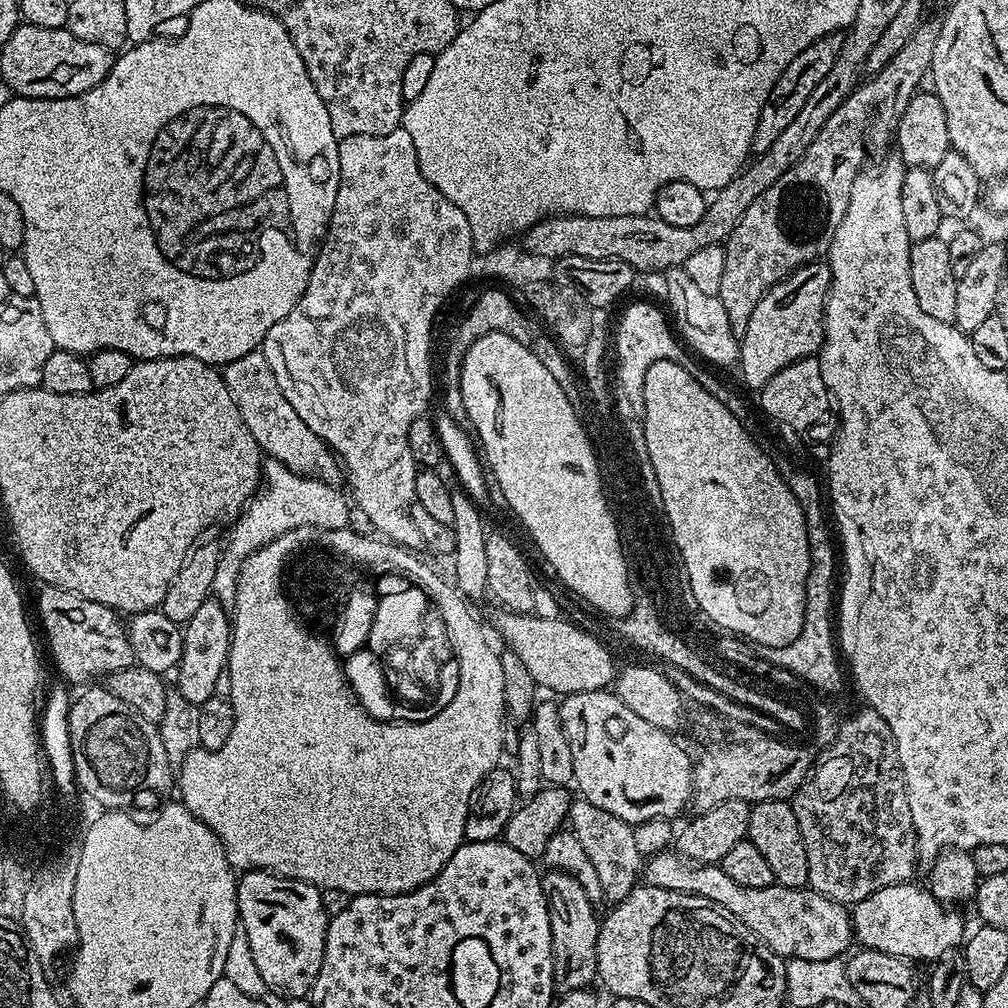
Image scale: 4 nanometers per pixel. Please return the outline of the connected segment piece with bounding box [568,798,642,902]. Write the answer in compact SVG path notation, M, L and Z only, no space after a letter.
M583 798L573 799L568 820L570 830L578 834L578 842L582 842L586 854L590 854L590 862L594 862L604 896L612 899L612 902L624 900L637 887L642 876L642 858L634 843L632 825L622 822L622 818L614 818L614 814L606 814L606 810L601 810Z

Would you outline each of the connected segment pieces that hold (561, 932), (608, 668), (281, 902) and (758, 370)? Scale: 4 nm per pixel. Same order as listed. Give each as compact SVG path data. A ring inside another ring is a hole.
M548 870L541 875L542 890L548 894L550 910L550 942L554 958L555 991L563 994L579 988L588 988L591 980L597 979L598 966L598 934L600 933L601 917L596 916L594 901L586 898L586 890L578 886L570 874Z
M497 611L496 632L505 640L506 648L518 656L519 661L529 670L534 683L541 689L549 688L559 694L573 692L598 692L607 689L617 675L617 665L612 665L612 656L604 649L600 640L595 640L588 632L583 632L576 624L565 618L540 618L527 612Z
M248 870L236 881L236 905L239 927L243 928L250 942L250 951L254 953L258 974L262 974L262 982L266 982L268 992L276 995L276 998L286 1000L308 996L318 978L318 970L322 970L322 958L326 950L326 934L330 919L322 906L320 889L301 880L275 876L273 872Z
M813 262L795 268L785 280L779 280L754 306L744 335L739 337L740 358L738 369L744 384L759 390L790 362L807 356L816 356L824 345L824 304L832 275L827 263Z

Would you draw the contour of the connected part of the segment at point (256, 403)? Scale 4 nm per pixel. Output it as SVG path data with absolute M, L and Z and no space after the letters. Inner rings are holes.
M263 351L242 354L242 358L223 365L222 375L238 406L238 414L242 414L246 430L250 430L259 442L261 453L282 462L300 476L312 476L325 482L336 482L339 476L341 479L342 465L336 453L325 440L314 434L314 430L310 430L310 426L306 426L306 422L302 422L302 418L298 418L294 406L286 402Z

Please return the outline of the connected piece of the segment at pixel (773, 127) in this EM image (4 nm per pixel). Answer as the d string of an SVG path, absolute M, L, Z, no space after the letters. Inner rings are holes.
M843 31L827 32L822 38L810 42L810 46L806 46L806 50L802 50L798 54L798 58L794 58L794 62L790 62L790 66L786 66L786 70L782 70L782 78L778 78L772 95L760 107L758 126L754 130L752 139L753 153L759 154L770 150L774 138L778 138L778 134L782 134L782 130L786 130L786 126L790 126L790 122L794 122L795 116L800 113L803 104L806 103L806 98L810 98L810 93L814 91L814 86L818 86L818 82L822 82L822 78L826 78L826 74L830 74L834 62L838 62L838 54L842 50L843 41Z

